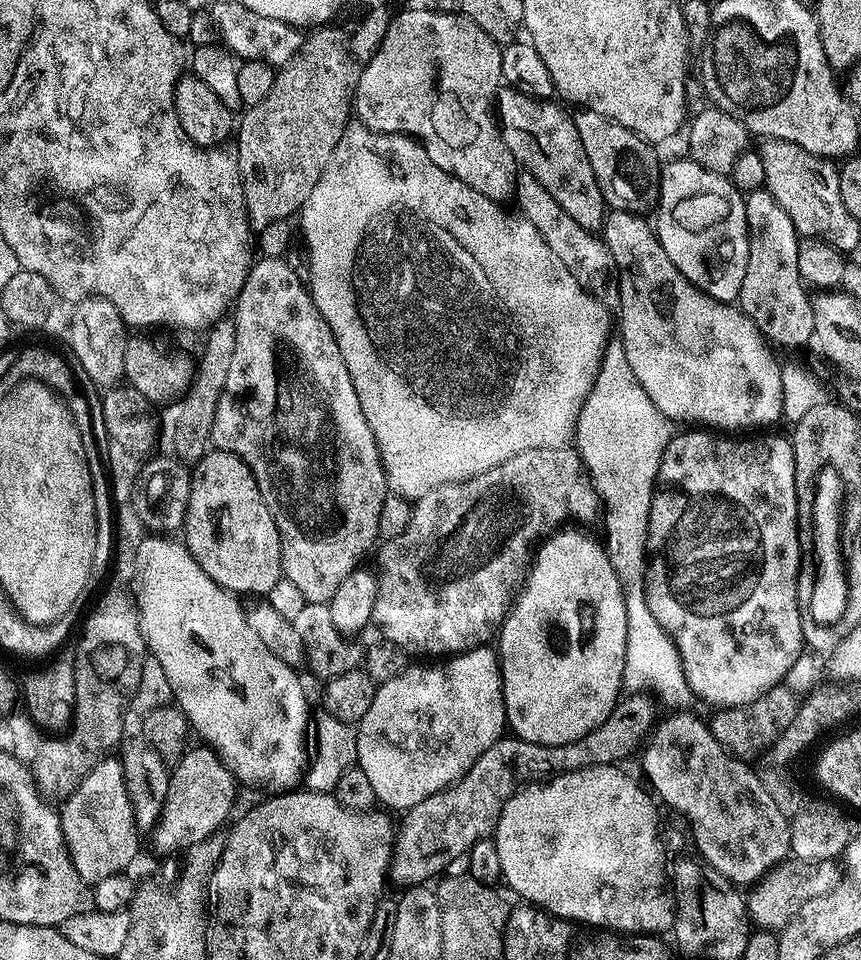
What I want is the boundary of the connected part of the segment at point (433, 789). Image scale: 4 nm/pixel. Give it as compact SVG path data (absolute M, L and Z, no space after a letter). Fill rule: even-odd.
M488 646L471 648L468 652L449 655L439 662L428 662L428 665L416 664L416 662L409 663L408 667L401 670L397 676L383 681L377 687L370 710L366 710L366 714L361 718L356 728L356 764L369 778L377 801L381 805L384 803L385 809L400 808L400 810L407 810L422 802L423 799L429 798L430 794L438 794L443 788L449 788L451 784L455 784L461 776L465 776L471 770L474 762L478 762L478 758L483 752L490 750L490 746L494 746L494 742L505 735L504 680L500 677L499 655L493 649L491 652L490 649L491 647Z

